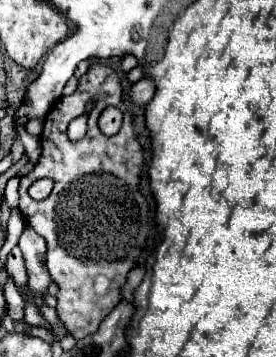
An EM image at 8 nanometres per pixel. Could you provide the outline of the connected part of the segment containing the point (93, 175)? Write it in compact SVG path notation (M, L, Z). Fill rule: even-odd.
M92 63L88 73L78 79L78 89L68 97L60 97L52 105L50 113L44 119L44 131L40 135L40 145L42 145L42 155L40 155L36 167L32 169L32 173L28 173L26 177L20 179L20 189L18 189L20 191L20 205L18 207L20 207L26 223L32 225L32 229L36 229L36 233L46 239L46 245L48 245L46 267L48 267L52 281L60 289L56 295L56 299L58 299L56 313L58 313L60 321L64 323L64 327L68 329L68 333L74 339L82 339L90 333L96 333L96 329L104 321L104 317L120 303L120 289L126 283L128 271L138 263L140 255L144 253L146 243L148 243L148 233L150 233L150 221L148 221L150 211L148 211L148 205L140 193L140 173L142 173L142 165L144 165L144 155L142 155L142 147L138 145L138 141L134 137L132 113L124 105L124 93L122 93L120 77L116 75L116 71L102 65L102 63ZM90 99L96 101L96 107L92 109L92 113L86 113L84 107ZM106 107L118 107L124 115L120 131L112 137L106 137L98 129L98 117ZM80 115L86 115L88 131L80 141L70 141L66 135L68 123ZM42 177L54 179L52 195L44 201L34 201L28 195L28 187L36 179L42 179ZM100 275L110 279L108 287L100 287Z

